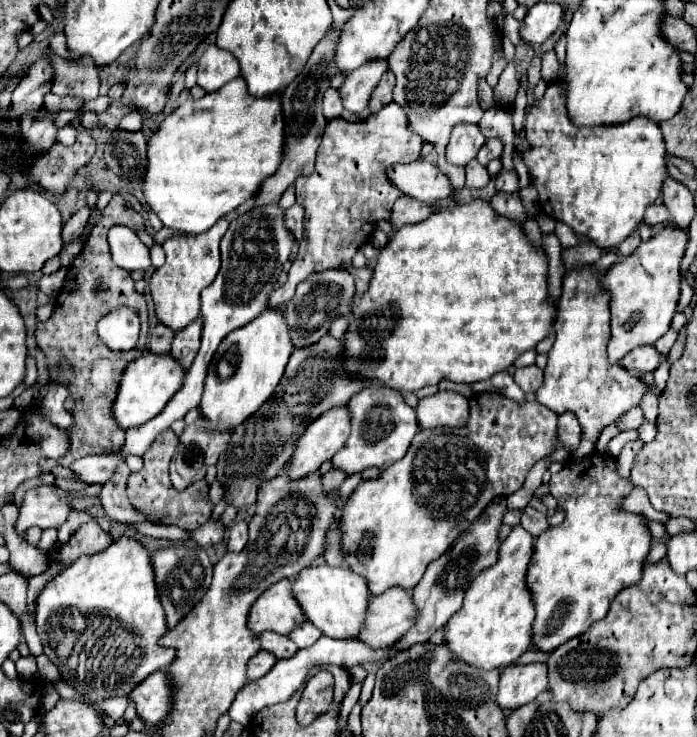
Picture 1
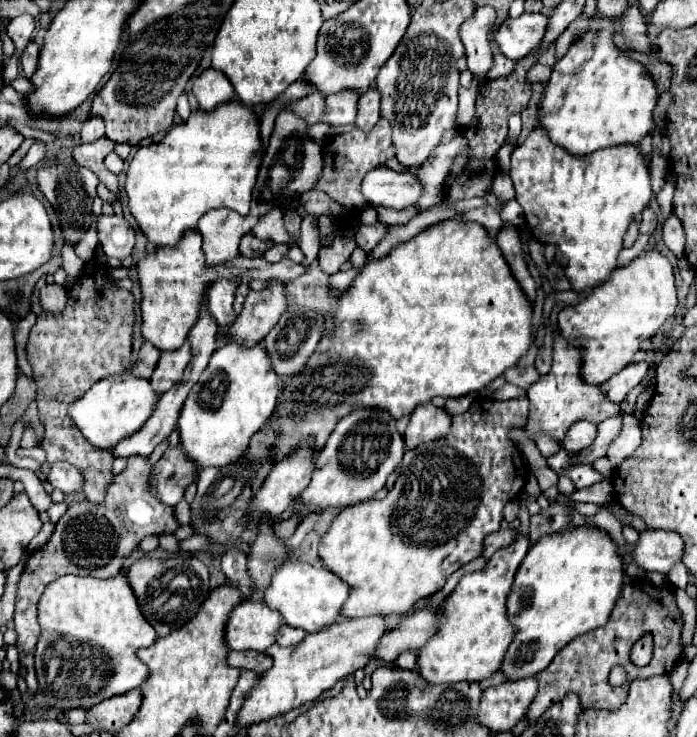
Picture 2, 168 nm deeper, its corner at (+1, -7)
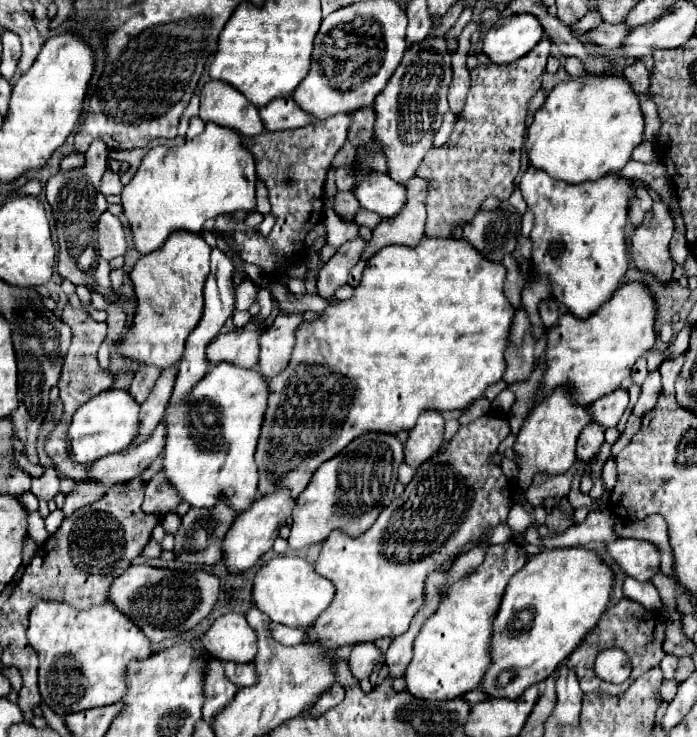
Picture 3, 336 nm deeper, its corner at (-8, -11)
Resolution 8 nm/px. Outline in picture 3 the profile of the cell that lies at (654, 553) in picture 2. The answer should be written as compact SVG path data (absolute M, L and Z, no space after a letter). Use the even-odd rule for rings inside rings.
M620 538L608 544L612 558L636 580L650 580L660 570L660 550L648 540Z

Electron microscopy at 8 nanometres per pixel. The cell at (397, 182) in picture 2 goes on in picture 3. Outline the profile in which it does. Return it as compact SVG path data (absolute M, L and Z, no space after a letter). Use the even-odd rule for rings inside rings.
M372 172L368 180L354 188L354 194L362 208L380 214L382 218L392 218L406 204L406 186L396 184L390 176L382 172Z

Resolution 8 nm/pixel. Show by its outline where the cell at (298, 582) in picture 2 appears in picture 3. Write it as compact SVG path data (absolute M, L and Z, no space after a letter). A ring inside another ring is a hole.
M276 556L258 570L254 578L252 600L264 614L270 616L272 622L306 630L328 608L328 604L332 604L334 592L334 584L328 578L320 576L304 558Z

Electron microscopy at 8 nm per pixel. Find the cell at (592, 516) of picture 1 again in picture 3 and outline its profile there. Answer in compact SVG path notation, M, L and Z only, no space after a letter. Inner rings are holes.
M544 548L528 558L526 566L510 580L494 622L492 666L480 688L492 698L518 698L532 684L540 684L580 646L606 612L614 588L612 568L588 548Z

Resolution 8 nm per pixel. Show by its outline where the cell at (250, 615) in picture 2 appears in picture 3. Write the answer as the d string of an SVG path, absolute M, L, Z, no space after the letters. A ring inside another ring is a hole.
M244 614L220 616L202 636L202 644L212 658L232 662L252 662L256 658L256 630L248 626Z

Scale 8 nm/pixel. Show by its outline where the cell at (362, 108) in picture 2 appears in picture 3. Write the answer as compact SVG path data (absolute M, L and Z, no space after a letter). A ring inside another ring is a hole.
M368 106L360 108L360 112L352 112L352 126L348 132L348 140L354 146L368 144L374 138L372 132L374 132L374 108Z

